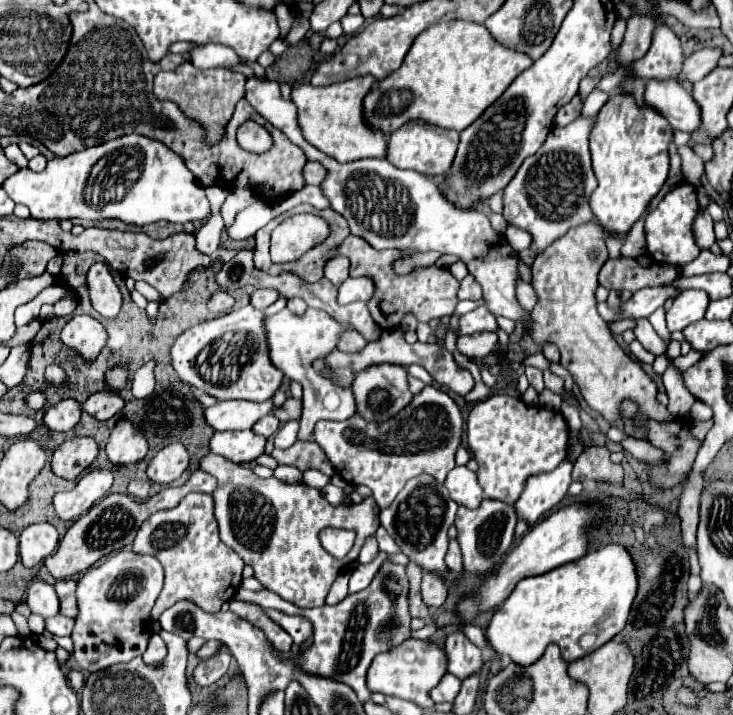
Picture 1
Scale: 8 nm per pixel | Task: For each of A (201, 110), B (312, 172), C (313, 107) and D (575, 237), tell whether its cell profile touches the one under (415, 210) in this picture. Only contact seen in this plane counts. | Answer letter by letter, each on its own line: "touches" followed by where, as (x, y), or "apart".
A: touches (244, 88)
B: touches (323, 167)
C: touches (310, 143)
D: touches (532, 323)

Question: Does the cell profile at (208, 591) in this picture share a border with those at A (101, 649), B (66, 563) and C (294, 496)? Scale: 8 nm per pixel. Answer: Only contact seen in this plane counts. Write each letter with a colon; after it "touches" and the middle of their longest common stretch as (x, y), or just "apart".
A: touches (163, 573)
B: touches (167, 508)
C: touches (219, 534)

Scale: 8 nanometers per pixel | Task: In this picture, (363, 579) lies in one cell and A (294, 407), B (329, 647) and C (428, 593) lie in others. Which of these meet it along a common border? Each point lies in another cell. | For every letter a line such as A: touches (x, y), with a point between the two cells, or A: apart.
A: apart
B: touches (369, 582)
C: apart

